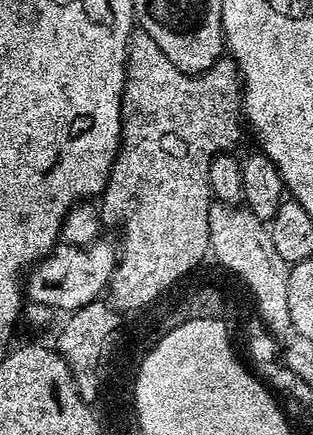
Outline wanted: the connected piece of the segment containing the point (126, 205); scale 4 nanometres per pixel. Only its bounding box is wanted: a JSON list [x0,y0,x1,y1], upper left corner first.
[98,28,244,312]

